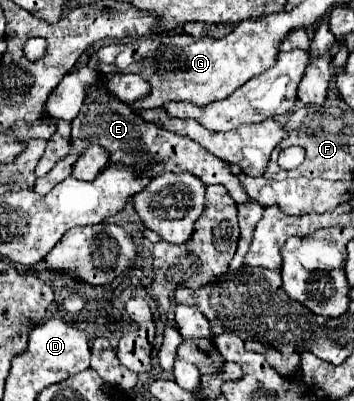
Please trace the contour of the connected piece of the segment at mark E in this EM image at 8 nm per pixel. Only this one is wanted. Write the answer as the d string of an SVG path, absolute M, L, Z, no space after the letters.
M98 83L98 89L94 85L94 89L90 89L86 93L84 105L80 107L78 117L72 121L72 147L74 147L74 153L70 153L62 161L58 161L58 165L48 175L38 177L36 185L34 185L34 191L36 193L50 193L54 189L54 185L58 185L64 177L70 177L72 167L74 167L76 159L80 157L80 153L88 145L94 145L94 143L102 145L102 147L106 147L110 151L110 163L124 163L124 165L132 167L138 173L142 173L142 169L144 169L144 173L150 173L154 177L162 175L164 171L170 171L170 173L188 171L188 173L196 175L198 179L202 179L206 185L214 185L214 183L224 185L228 189L228 193L232 195L232 199L236 203L240 203L240 205L250 201L250 197L242 189L238 177L234 177L234 173L230 171L230 167L224 161L220 161L218 157L208 153L204 147L194 143L192 139L186 139L186 137L176 135L176 133L172 133L168 129L156 127L154 123L144 121L130 107L122 105L122 101L114 99L106 91L106 83Z

